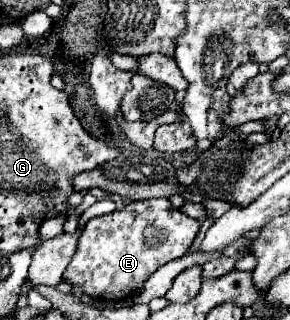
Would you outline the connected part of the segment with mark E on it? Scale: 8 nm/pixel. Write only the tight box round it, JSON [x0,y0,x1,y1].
[63,199,201,299]

